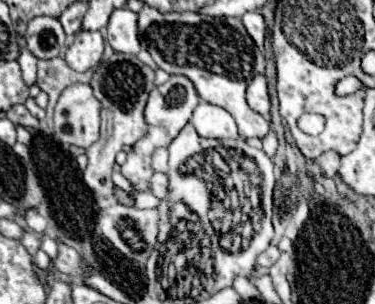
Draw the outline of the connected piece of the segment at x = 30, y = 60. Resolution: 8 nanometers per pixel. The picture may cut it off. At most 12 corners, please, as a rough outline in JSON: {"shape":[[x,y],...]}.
{"shape":[[21,47],[19,65],[25,87],[35,83],[37,57]]}

